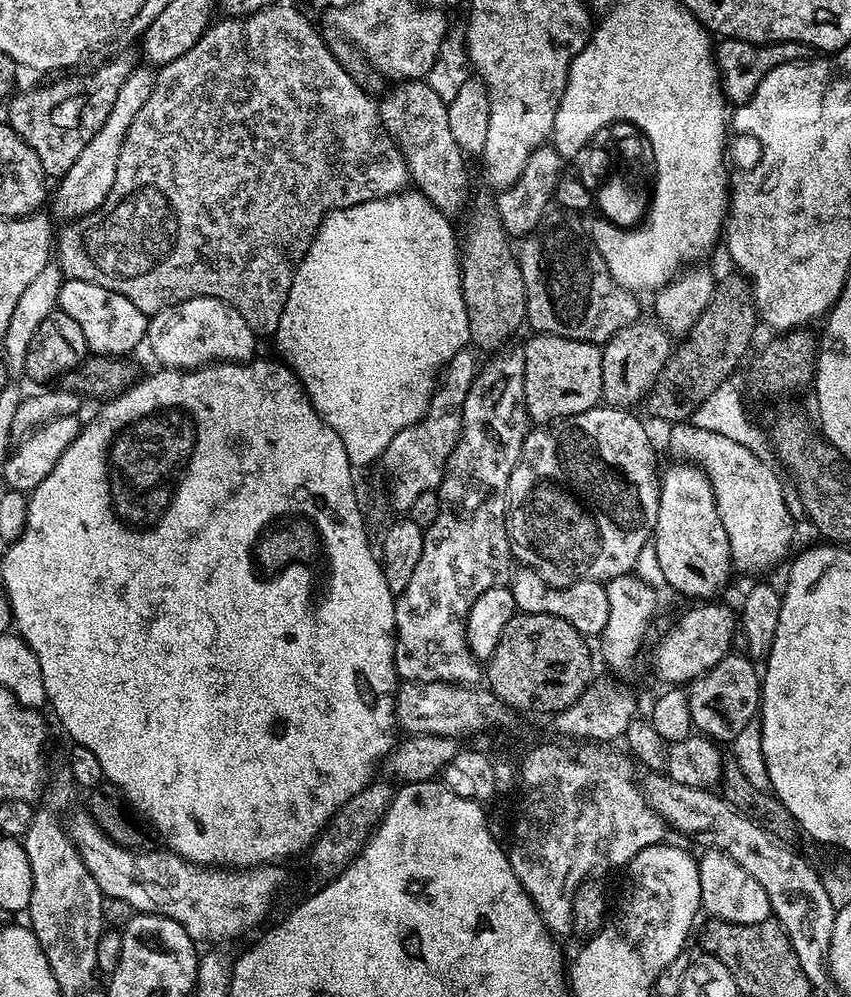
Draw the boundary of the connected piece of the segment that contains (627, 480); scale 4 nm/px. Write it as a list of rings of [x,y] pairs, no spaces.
[[[597,406],[582,414],[568,416],[547,426],[536,426],[529,431],[520,451],[520,460],[510,474],[508,483],[508,542],[512,546],[513,557],[521,560],[525,569],[538,572],[550,586],[567,586],[575,580],[598,580],[607,582],[620,575],[629,574],[635,569],[636,559],[642,546],[653,539],[658,518],[658,502],[660,501],[660,482],[658,468],[656,472],[656,456],[652,453],[652,440],[644,429],[644,424],[635,416],[635,411],[611,406]]]

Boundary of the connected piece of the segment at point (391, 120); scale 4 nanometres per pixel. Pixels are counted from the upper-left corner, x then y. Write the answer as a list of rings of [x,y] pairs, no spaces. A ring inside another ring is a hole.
[[[423,79],[405,80],[397,83],[384,97],[379,97],[378,100],[380,120],[384,123],[384,129],[392,135],[392,139],[400,148],[400,153],[403,154],[404,160],[408,164],[411,181],[442,215],[456,218],[459,212],[461,215],[467,209],[474,187],[472,188],[472,180],[468,177],[466,155],[459,148],[458,143],[454,142],[453,135],[450,134],[447,110],[446,101],[438,98],[438,94],[434,94],[432,87]]]

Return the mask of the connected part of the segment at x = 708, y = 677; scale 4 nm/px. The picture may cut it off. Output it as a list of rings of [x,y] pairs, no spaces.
[[[736,655],[724,656],[722,662],[718,662],[718,666],[714,666],[706,674],[699,676],[686,688],[692,727],[699,735],[706,736],[713,742],[721,742],[720,740],[731,742],[735,740],[738,734],[742,734],[742,726],[746,726],[752,720],[757,719],[760,710],[761,673],[758,671],[757,665],[747,655]]]

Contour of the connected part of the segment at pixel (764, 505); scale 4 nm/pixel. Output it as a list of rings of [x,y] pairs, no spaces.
[[[691,421],[673,423],[669,427],[668,444],[671,452],[680,460],[698,463],[711,482],[716,498],[716,509],[722,526],[725,527],[727,541],[730,542],[733,567],[737,571],[754,572],[776,563],[788,550],[794,538],[795,515],[789,510],[787,495],[777,474],[765,463],[763,457],[742,446],[740,442],[731,441],[714,431],[696,427]]]

